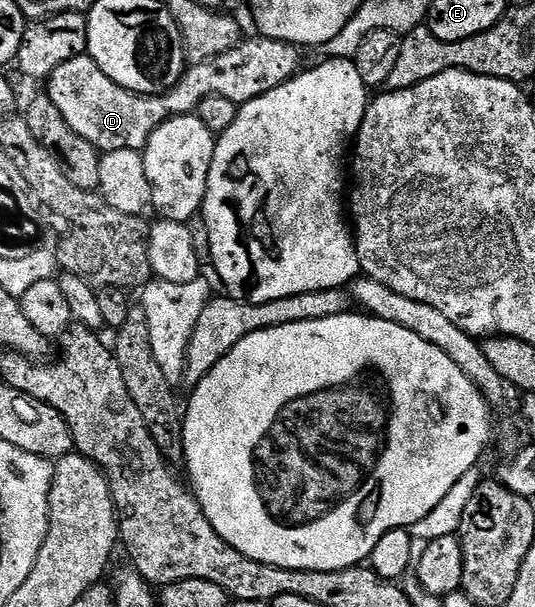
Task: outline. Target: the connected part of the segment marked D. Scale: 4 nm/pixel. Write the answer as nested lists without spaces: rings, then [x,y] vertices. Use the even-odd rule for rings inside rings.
[[[253,36],[247,41],[246,38],[239,40],[238,46],[232,51],[224,51],[224,55],[191,64],[176,87],[156,97],[145,97],[120,87],[108,79],[108,75],[104,75],[104,71],[100,71],[98,64],[88,55],[60,63],[60,67],[56,67],[45,82],[44,93],[52,99],[52,103],[56,103],[60,115],[64,115],[64,123],[68,123],[80,139],[88,139],[99,154],[142,151],[148,139],[152,139],[152,131],[156,131],[156,127],[173,117],[197,114],[200,103],[204,103],[208,95],[224,95],[224,99],[232,99],[241,107],[298,76],[303,68],[299,46],[271,37]]]

